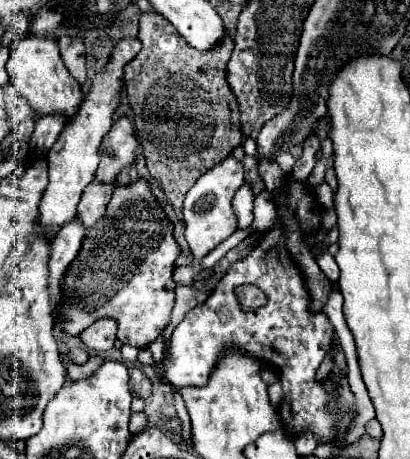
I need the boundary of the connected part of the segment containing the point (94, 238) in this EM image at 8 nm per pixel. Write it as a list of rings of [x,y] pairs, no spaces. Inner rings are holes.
[[[138,178],[132,184],[114,188],[114,194],[106,206],[104,220],[96,222],[96,226],[92,226],[92,230],[84,236],[76,262],[72,262],[72,266],[68,266],[68,274],[64,274],[64,308],[60,306],[62,330],[68,336],[74,336],[96,320],[112,318],[118,322],[116,336],[122,344],[146,348],[170,322],[176,288],[172,272],[178,256],[180,246],[174,240],[174,224],[152,194],[148,180]],[[108,290],[118,290],[112,300],[108,300]]]

